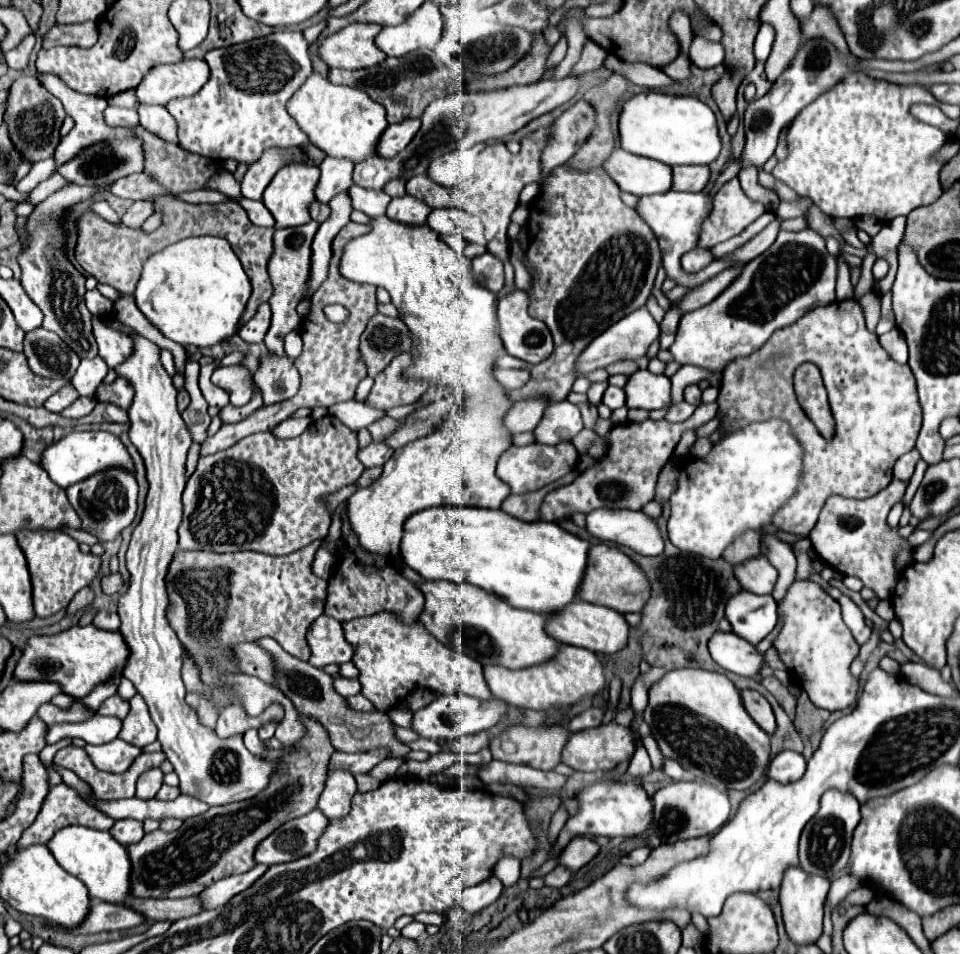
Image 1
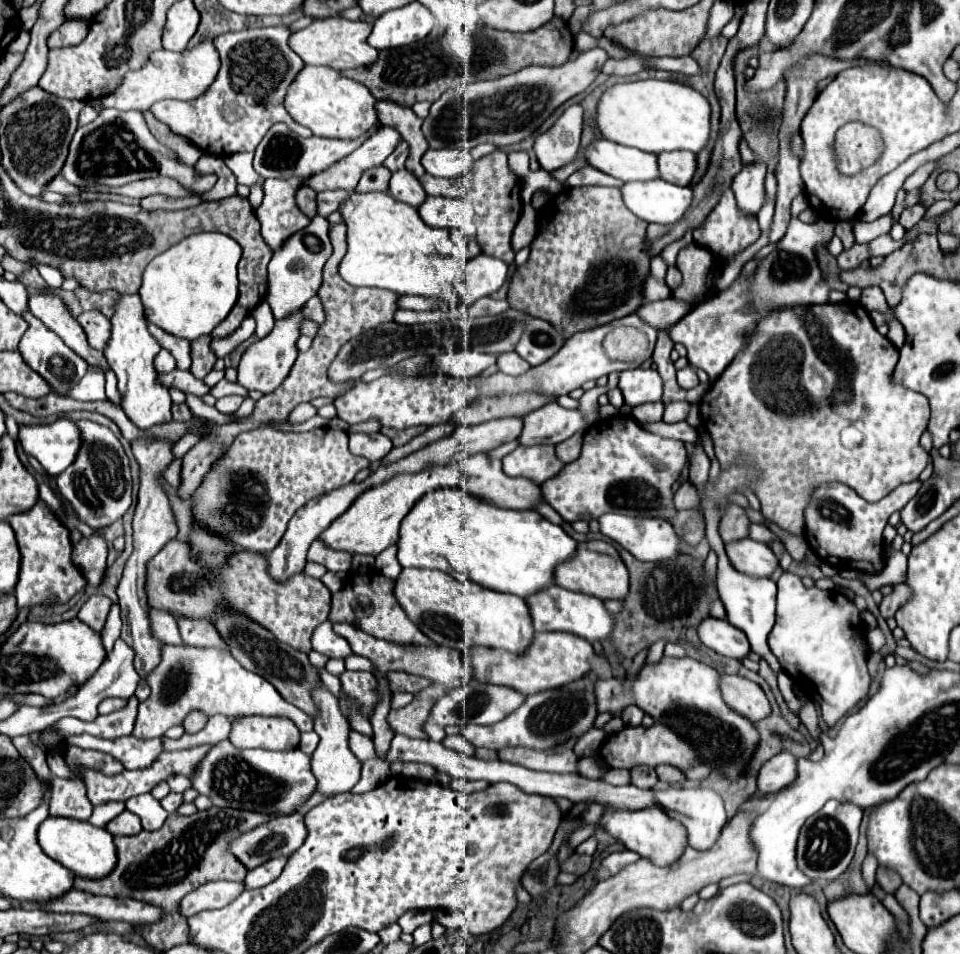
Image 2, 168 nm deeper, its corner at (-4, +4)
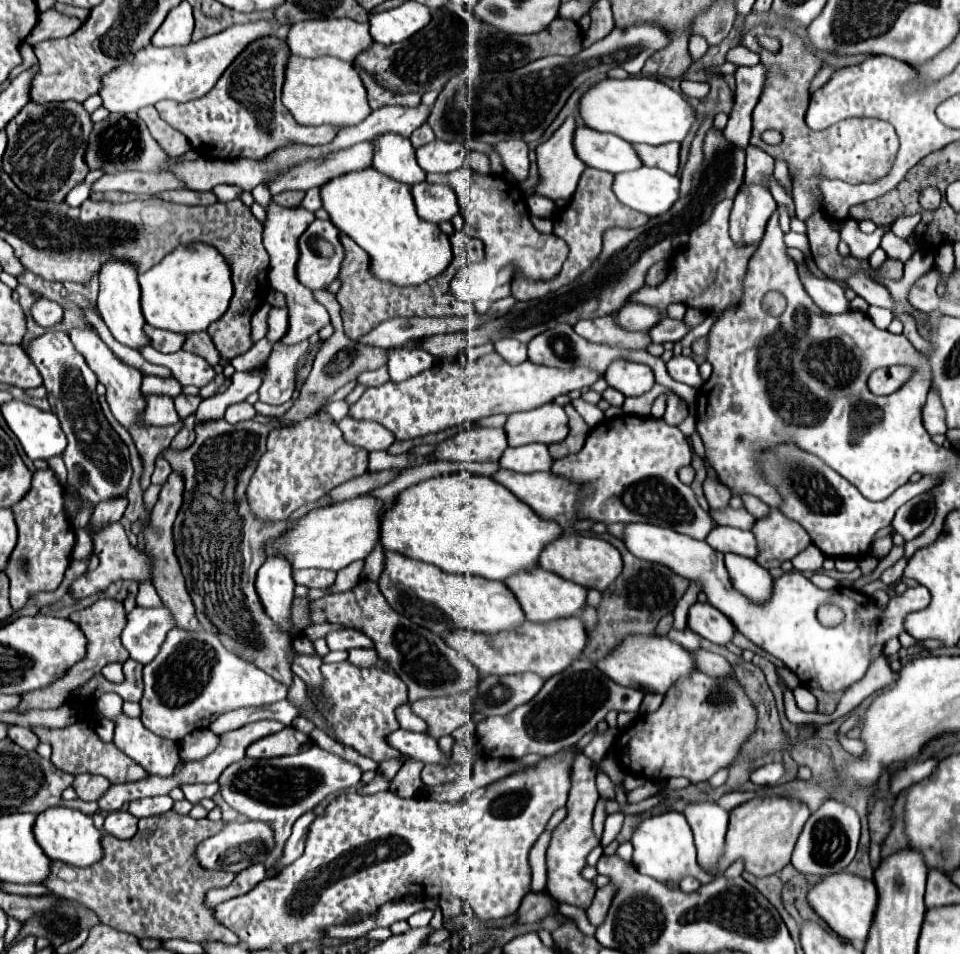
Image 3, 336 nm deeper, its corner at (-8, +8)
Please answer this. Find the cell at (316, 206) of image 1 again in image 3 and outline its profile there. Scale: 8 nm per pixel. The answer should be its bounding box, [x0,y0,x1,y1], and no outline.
[272,191,304,207]

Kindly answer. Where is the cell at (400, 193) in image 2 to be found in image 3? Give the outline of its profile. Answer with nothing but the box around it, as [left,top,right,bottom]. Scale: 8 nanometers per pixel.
[372,133,426,185]

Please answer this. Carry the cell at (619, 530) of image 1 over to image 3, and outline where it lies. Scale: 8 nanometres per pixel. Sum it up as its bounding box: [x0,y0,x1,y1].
[624,523,930,691]

